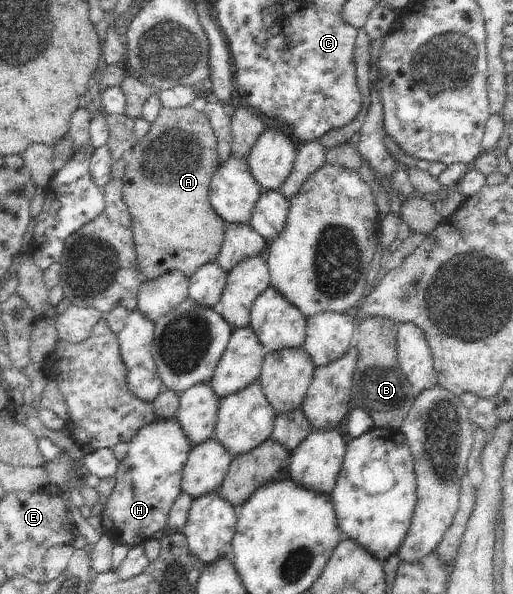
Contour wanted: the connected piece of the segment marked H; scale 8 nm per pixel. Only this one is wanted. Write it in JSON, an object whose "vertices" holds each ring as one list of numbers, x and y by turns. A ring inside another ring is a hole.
{"vertices":[[155,419,148,425,142,425,138,429,130,442,128,442,128,453,122,461,118,463,115,474,116,487,108,498,106,508,101,514,103,532,110,537,114,544,123,546,143,545,148,539,151,539,154,533,162,531,167,525,167,519,176,499,182,493,181,483,183,477,183,468,188,460,190,449,193,449,192,441,186,437,182,425,176,419]]}

